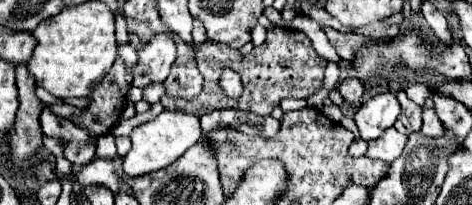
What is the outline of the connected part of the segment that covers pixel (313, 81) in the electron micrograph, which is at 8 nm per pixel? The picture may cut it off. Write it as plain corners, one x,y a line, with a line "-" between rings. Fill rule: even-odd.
271,25
267,29
267,39
263,43
263,57
257,57
253,53
241,55
239,51
233,51
227,45
207,39
197,49
197,65
199,65
199,71
201,71
205,83
203,83
203,91
199,93
199,97
191,99
193,107
189,107
189,99
163,95
161,103
165,109
181,109
181,111
191,111
191,113
199,113
199,115
211,113
213,109
241,109
241,111
251,111
255,115
265,117
265,115
271,115
273,107
277,107
279,101
285,97
307,99
309,95
313,95
323,83
323,71
325,71
327,61
317,55
317,51
313,49
313,45
305,33
-
223,69
233,69
241,75
241,83
243,83
241,97
229,99
219,89
219,73

